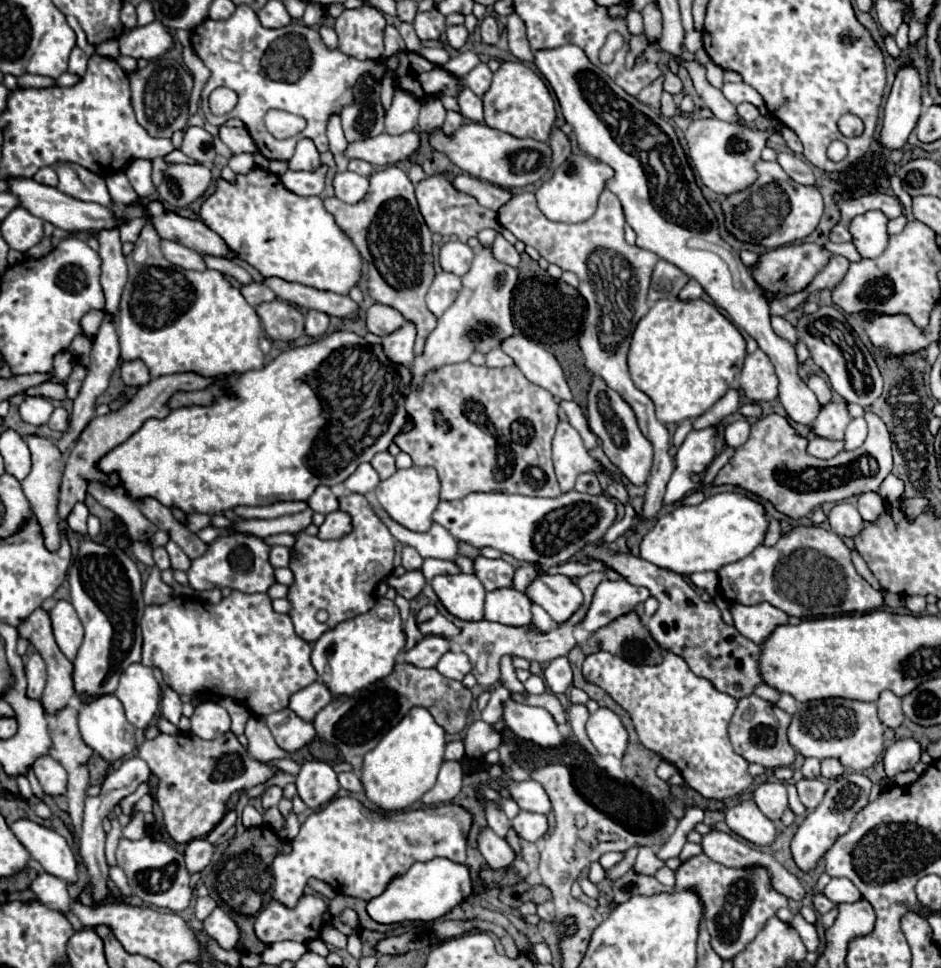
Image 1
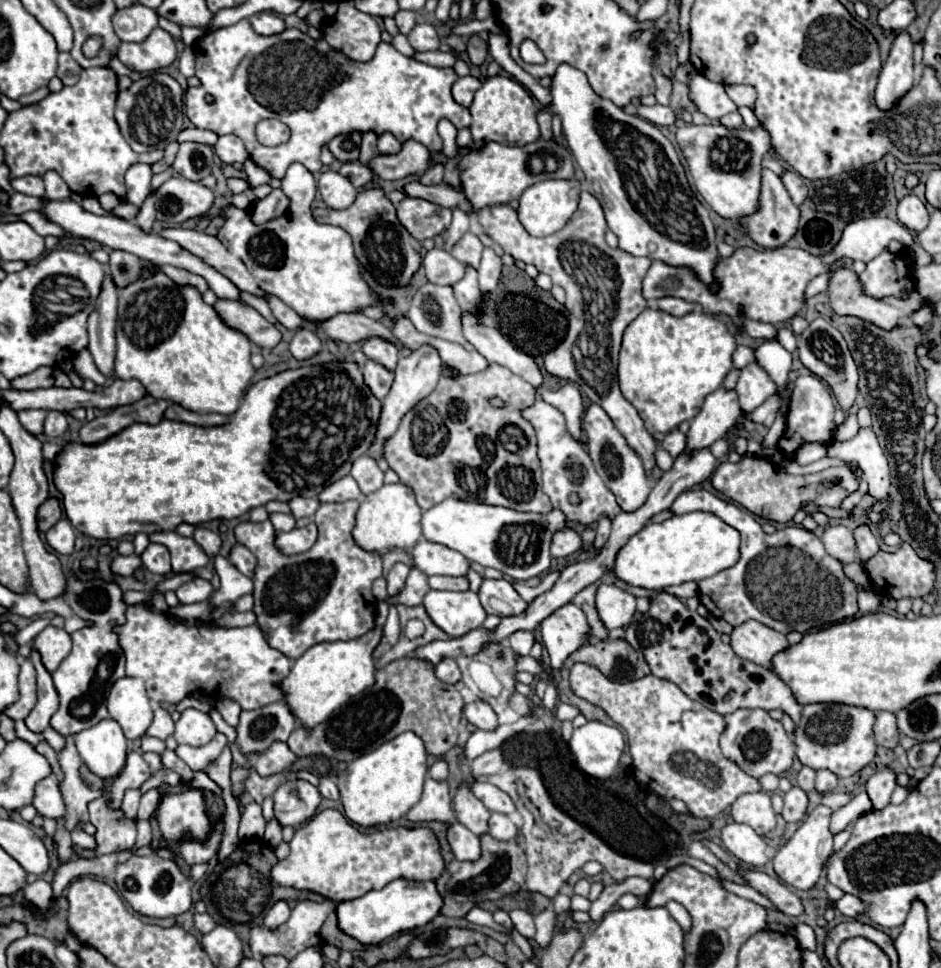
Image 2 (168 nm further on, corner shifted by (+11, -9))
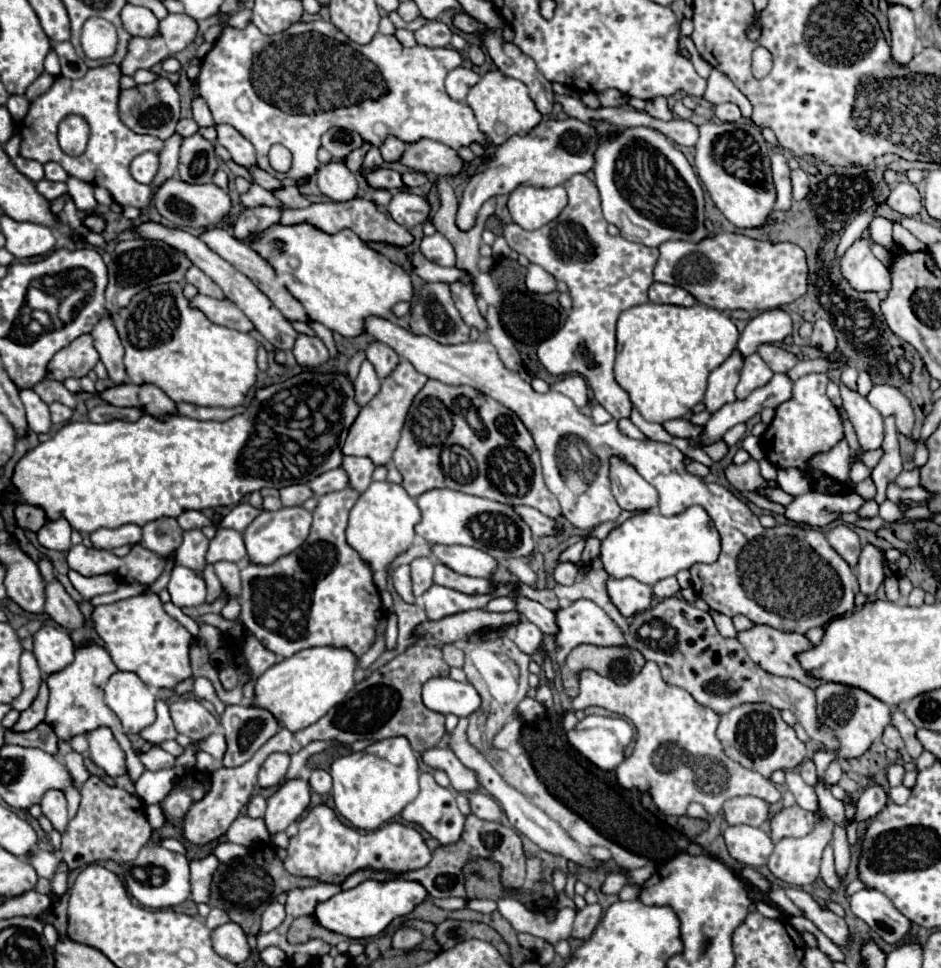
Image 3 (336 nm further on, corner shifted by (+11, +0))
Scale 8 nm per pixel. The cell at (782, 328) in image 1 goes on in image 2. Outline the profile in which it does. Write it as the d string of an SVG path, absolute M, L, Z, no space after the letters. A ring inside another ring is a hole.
M746 321L742 323L742 329L750 337L774 337L776 329L768 323L758 323L758 321Z

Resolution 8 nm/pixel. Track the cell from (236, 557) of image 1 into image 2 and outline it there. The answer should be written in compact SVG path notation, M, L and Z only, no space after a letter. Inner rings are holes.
M194 579L192 583L184 583L176 589L176 597L182 605L200 603L210 597L210 581L206 579Z

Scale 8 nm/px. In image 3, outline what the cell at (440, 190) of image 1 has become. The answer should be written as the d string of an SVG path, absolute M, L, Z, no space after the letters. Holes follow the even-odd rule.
M398 192L392 198L392 204L388 204L388 212L392 212L392 218L404 226L404 228L414 228L418 224L424 224L430 216L430 202L424 196L410 194L410 192Z

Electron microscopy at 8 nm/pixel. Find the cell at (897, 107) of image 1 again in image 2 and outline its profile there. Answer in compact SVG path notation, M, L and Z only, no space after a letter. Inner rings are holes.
M902 31L896 35L890 57L886 59L880 81L876 85L876 105L880 109L890 109L896 105L896 99L904 95L914 85L914 63L912 63L912 37Z

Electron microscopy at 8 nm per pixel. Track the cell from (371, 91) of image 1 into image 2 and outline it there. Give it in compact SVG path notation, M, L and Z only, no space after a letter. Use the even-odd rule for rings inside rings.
M350 133L350 135L338 135L334 137L330 143L328 143L328 149L330 153L342 161L342 163L348 163L348 161L358 161L358 155L360 155L360 141L362 141L362 135L360 133Z

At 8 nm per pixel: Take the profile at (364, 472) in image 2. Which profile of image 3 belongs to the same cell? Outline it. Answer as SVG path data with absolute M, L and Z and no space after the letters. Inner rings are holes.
M344 456L342 468L350 476L350 486L358 492L364 492L370 482L372 482L372 472L374 472L374 462L364 456Z

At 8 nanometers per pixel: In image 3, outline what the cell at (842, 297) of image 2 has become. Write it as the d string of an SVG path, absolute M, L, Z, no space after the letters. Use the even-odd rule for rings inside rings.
M860 238L856 240L840 260L840 274L842 278L856 290L856 292L888 292L892 286L890 270L872 256L870 240Z

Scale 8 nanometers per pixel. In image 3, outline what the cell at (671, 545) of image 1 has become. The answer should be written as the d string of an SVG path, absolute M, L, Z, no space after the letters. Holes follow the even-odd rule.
M690 506L676 516L642 512L614 528L600 546L604 570L614 578L636 578L644 584L656 584L694 564L712 564L720 556L720 534L702 506Z

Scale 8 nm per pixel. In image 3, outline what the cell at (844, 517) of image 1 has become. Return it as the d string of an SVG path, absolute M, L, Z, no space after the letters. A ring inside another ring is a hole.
M838 524L836 528L832 528L828 532L826 538L828 538L830 546L854 568L856 562L858 562L858 554L862 550L858 534L848 524Z

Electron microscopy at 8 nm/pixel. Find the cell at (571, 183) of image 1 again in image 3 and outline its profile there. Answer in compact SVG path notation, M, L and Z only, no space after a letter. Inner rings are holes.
M520 184L508 200L508 210L512 220L526 228L536 230L552 222L568 204L568 194L564 186L554 188L536 188Z

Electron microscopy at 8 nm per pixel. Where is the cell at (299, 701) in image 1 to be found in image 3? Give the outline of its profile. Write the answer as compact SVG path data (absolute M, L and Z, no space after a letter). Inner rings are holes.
M254 704L226 706L220 720L228 740L224 766L232 768L248 762L254 752L280 730L278 718Z

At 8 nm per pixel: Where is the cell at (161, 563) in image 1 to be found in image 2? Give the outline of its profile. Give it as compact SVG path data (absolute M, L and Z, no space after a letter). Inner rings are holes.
M116 555L116 557L112 559L112 563L110 563L110 571L112 571L114 575L120 575L120 577L130 577L136 567L142 567L138 555L128 555L128 557Z

